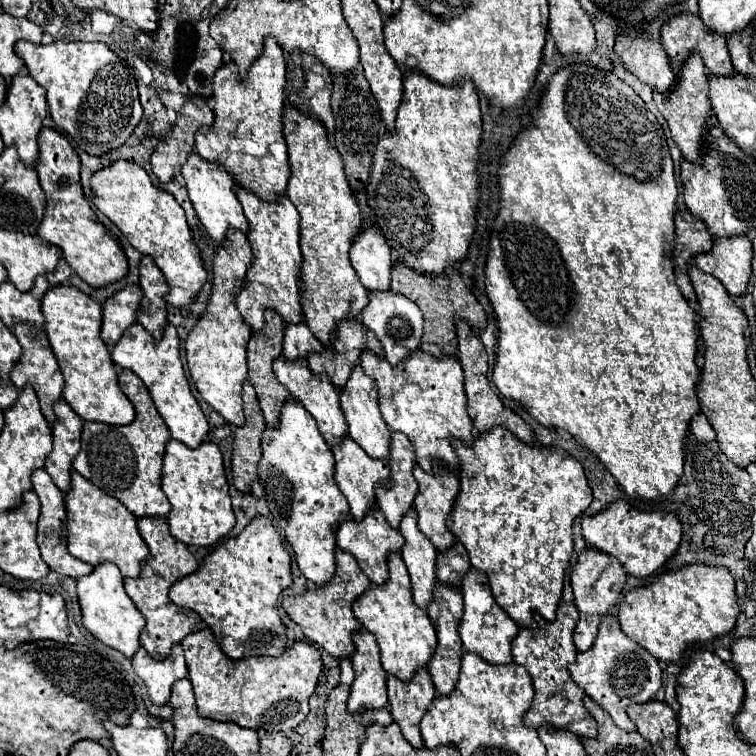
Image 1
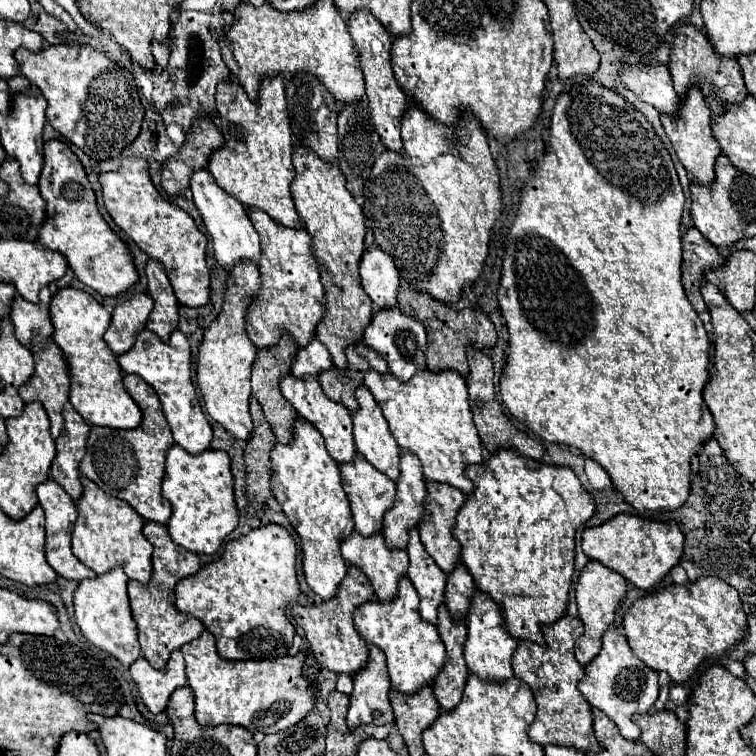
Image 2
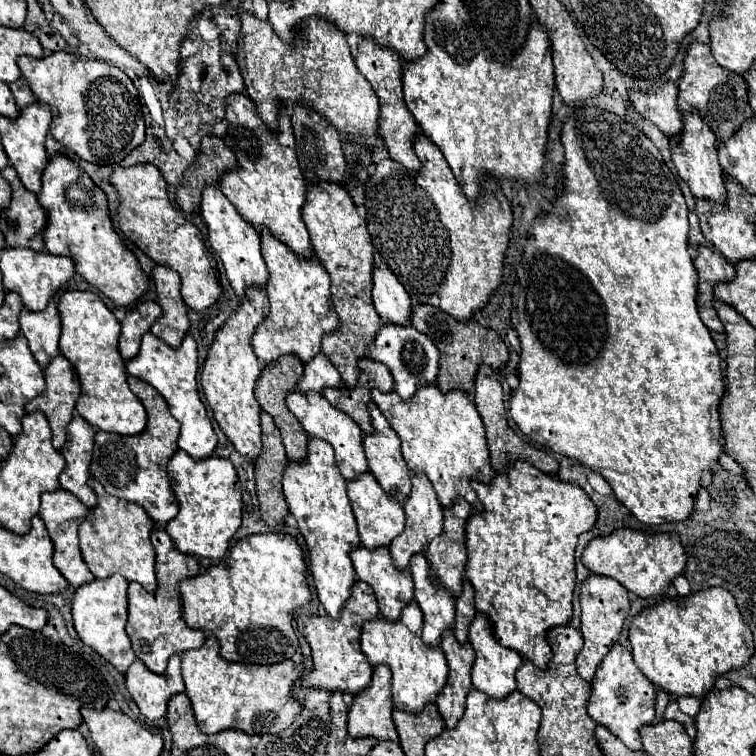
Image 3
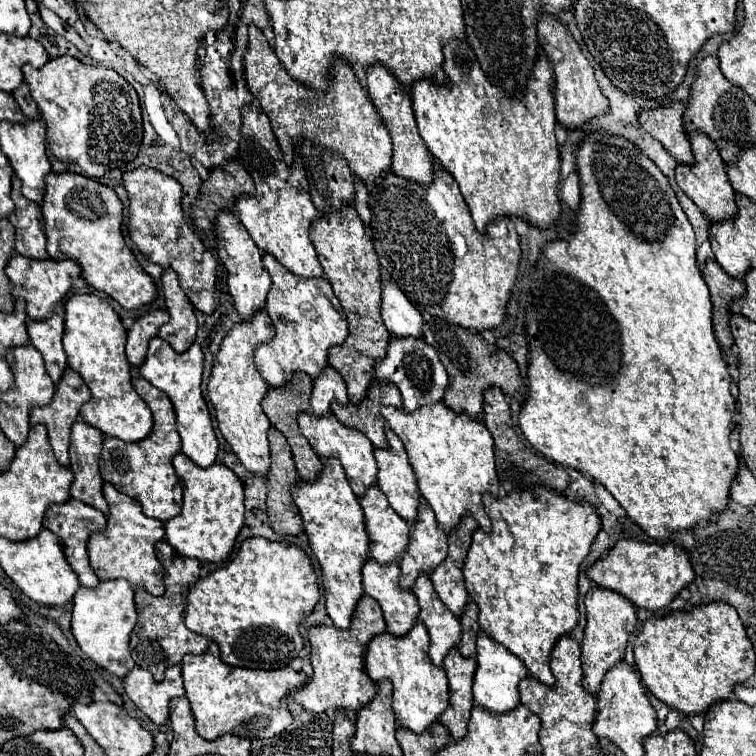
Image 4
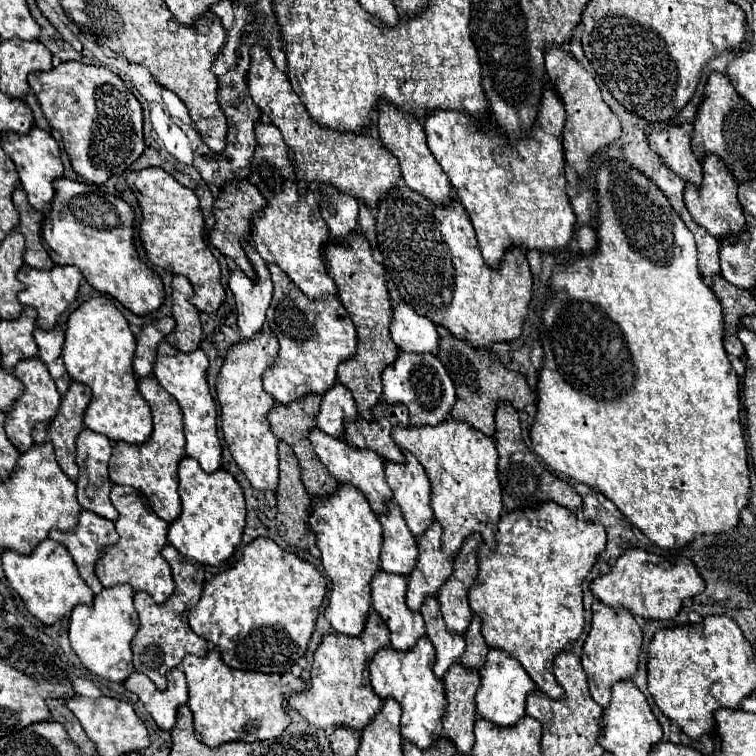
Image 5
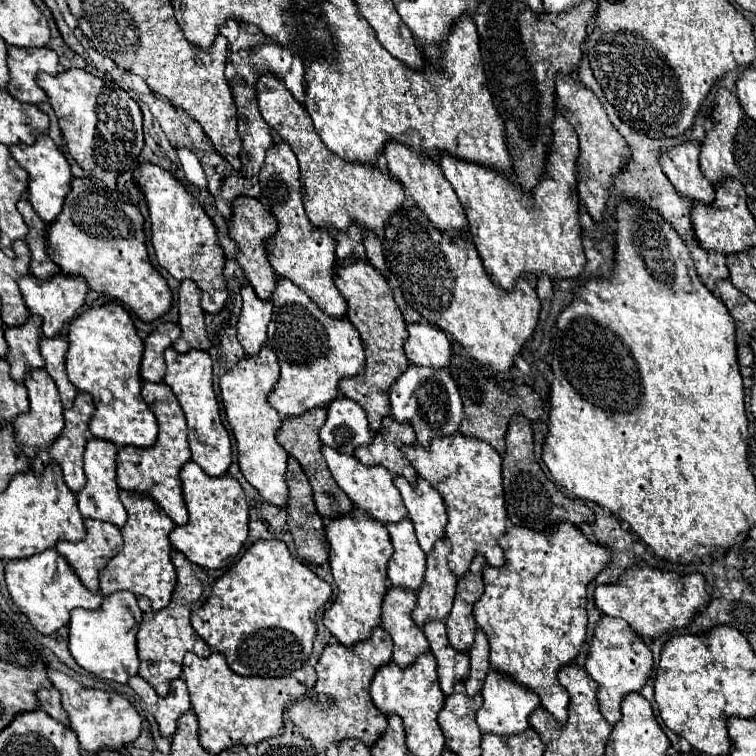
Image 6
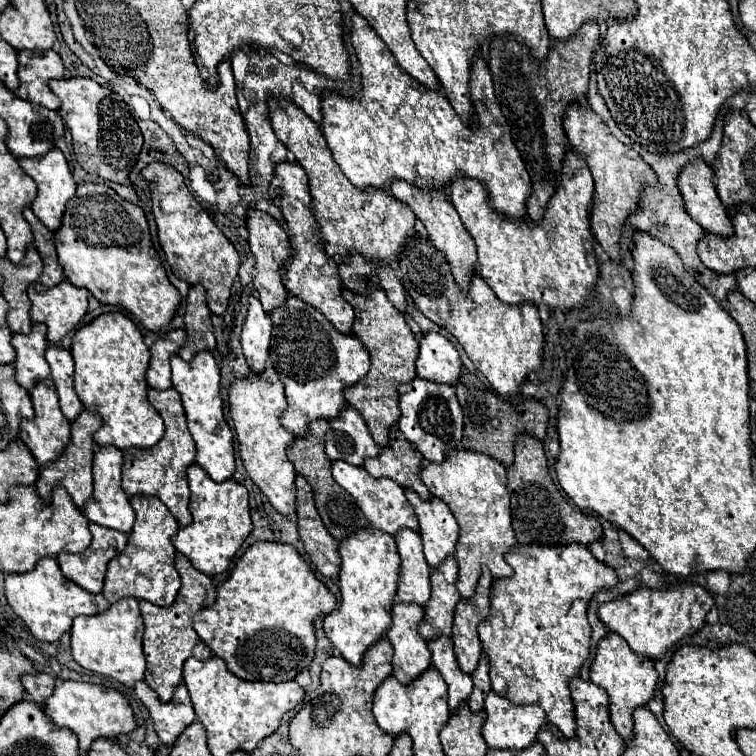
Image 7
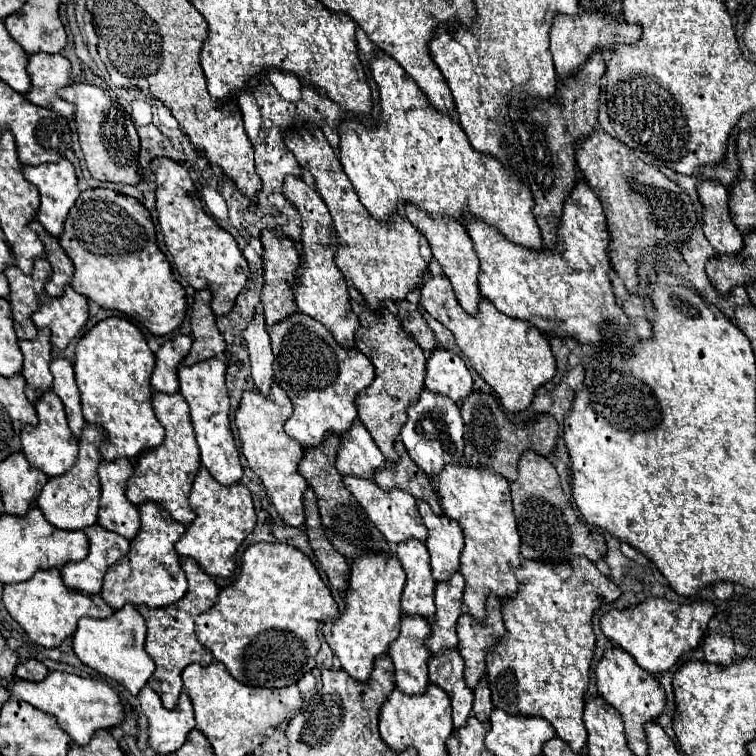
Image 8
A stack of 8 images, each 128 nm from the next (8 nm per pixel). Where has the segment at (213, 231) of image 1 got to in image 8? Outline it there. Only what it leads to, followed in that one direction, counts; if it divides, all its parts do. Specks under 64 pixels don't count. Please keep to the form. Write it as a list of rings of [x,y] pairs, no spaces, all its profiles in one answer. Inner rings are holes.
[[[258,312],[254,314],[252,322],[244,330],[244,340],[250,352],[250,366],[252,366],[252,378],[256,388],[266,396],[272,386],[272,348],[270,348],[270,336],[266,332],[264,316]]]

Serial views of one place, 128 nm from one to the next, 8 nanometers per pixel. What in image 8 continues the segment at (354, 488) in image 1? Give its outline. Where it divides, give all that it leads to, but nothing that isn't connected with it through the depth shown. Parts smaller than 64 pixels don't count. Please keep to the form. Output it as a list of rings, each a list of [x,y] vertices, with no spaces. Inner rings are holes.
[[[418,540],[400,542],[396,554],[406,570],[406,586],[402,592],[402,610],[404,614],[420,614],[424,618],[434,616],[434,578],[430,572],[430,556],[426,556],[426,546]]]

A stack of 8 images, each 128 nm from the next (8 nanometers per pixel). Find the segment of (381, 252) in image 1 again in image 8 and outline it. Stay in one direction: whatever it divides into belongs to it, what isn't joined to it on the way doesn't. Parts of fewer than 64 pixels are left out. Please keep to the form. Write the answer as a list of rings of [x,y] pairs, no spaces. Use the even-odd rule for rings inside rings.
[[[438,346],[428,356],[430,358],[426,362],[424,386],[430,392],[438,392],[460,402],[474,390],[472,374],[466,368],[466,362],[458,354]]]

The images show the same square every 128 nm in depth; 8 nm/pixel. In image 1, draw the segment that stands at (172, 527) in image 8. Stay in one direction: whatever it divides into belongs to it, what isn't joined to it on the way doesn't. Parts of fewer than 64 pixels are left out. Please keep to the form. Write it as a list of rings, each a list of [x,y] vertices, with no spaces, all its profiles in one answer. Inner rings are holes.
[[[72,470],[72,482],[70,490],[64,494],[66,504],[66,542],[68,550],[96,566],[100,562],[114,562],[122,576],[136,578],[140,574],[140,564],[148,556],[146,542],[142,540],[136,518],[132,512],[126,510],[124,504],[118,504],[118,500],[112,500],[106,496],[100,488],[96,488],[90,480],[80,476],[76,470]]]

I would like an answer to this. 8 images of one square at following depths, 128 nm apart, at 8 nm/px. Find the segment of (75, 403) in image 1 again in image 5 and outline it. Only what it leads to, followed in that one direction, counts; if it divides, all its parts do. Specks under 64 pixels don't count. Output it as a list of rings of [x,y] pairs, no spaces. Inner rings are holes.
[[[90,298],[68,316],[62,356],[70,378],[90,386],[92,390],[92,402],[88,404],[84,414],[84,424],[90,430],[104,434],[110,440],[122,440],[128,444],[140,444],[150,438],[150,406],[138,392],[132,370],[134,334],[130,332],[122,312],[112,304],[110,298]]]

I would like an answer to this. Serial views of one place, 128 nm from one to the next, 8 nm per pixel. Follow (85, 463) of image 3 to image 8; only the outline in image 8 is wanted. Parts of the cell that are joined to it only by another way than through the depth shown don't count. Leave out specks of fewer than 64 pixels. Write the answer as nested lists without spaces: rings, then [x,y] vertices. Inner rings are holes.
[[[126,458],[112,462],[102,460],[98,466],[100,478],[100,510],[98,524],[106,530],[118,532],[132,540],[140,528],[140,514],[130,500],[126,500],[126,480],[132,472],[132,464]]]

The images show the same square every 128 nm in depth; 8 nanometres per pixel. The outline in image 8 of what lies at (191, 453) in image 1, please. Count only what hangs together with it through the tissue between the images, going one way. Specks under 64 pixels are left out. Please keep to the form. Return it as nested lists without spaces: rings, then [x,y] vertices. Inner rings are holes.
[[[200,466],[190,492],[190,508],[196,512],[196,520],[176,542],[176,552],[194,558],[208,576],[230,576],[236,568],[236,552],[256,524],[250,490],[240,482],[224,486],[216,482],[204,466]]]

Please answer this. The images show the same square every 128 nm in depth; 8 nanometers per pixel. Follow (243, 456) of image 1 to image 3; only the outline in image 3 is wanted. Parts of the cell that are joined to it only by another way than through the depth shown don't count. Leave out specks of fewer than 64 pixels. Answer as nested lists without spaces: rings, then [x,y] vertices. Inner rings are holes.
[[[260,412],[262,424],[262,452],[254,460],[254,478],[256,478],[256,494],[260,502],[260,516],[266,524],[276,526],[284,522],[288,514],[288,504],[282,494],[282,468],[288,458],[284,452],[284,444],[280,432],[268,412]]]

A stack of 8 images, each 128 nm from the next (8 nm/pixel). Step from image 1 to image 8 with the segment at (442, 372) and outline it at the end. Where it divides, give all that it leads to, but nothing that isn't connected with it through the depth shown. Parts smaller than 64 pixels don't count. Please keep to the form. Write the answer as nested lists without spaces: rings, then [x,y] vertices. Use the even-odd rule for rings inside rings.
[[[446,464],[446,468],[438,476],[432,476],[432,486],[434,486],[434,492],[438,494],[444,514],[454,518],[464,530],[464,550],[460,554],[460,574],[466,578],[466,588],[464,588],[462,600],[468,612],[476,620],[484,620],[484,614],[486,614],[484,604],[490,592],[494,592],[498,598],[504,598],[504,596],[514,596],[518,588],[514,568],[522,564],[522,558],[520,558],[520,536],[518,536],[518,528],[516,528],[514,512],[512,512],[512,500],[510,500],[510,484],[504,476],[488,468],[482,468],[482,466]]]

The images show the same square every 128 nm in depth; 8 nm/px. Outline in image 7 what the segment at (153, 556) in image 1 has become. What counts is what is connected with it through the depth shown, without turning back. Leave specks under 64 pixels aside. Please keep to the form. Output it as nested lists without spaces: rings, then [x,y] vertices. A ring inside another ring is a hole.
[[[182,554],[176,556],[176,570],[182,578],[182,586],[180,586],[178,596],[172,606],[162,608],[162,606],[150,604],[148,600],[140,600],[140,612],[144,618],[142,646],[144,646],[144,656],[146,656],[144,680],[152,690],[156,690],[156,694],[162,702],[170,700],[170,696],[174,694],[174,688],[182,682],[182,664],[186,662],[186,658],[193,656],[199,660],[207,660],[212,656],[210,648],[204,646],[204,642],[198,638],[196,630],[192,628],[192,616],[198,610],[202,610],[204,606],[208,606],[210,600],[214,600],[216,588],[212,586],[210,576],[196,570],[190,564],[190,560]]]

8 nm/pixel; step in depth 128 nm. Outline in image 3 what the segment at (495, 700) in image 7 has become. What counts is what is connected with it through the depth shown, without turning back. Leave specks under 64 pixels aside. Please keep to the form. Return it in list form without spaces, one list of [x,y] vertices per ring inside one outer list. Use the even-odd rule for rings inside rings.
[[[476,612],[474,622],[470,624],[470,634],[468,634],[474,652],[476,652],[476,660],[472,666],[472,684],[474,688],[478,688],[480,692],[488,694],[490,698],[506,698],[510,692],[516,690],[516,670],[522,664],[522,656],[516,650],[504,648],[496,642],[494,632],[492,632],[492,624],[488,620],[486,614]]]

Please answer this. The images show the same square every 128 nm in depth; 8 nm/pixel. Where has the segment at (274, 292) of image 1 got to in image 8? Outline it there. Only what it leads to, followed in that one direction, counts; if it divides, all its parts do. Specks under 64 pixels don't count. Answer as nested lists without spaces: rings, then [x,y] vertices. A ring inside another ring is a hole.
[[[300,310],[290,314],[286,320],[274,324],[270,328],[270,338],[272,338],[272,352],[274,352],[274,382],[288,392],[288,398],[294,404],[294,412],[284,424],[286,434],[298,440],[306,448],[306,446],[322,444],[326,432],[334,432],[334,434],[346,432],[358,416],[356,404],[354,404],[356,394],[362,388],[370,386],[374,380],[372,362],[358,348],[342,348],[334,340],[334,336],[324,328],[324,324],[320,324],[312,316],[306,316]]]

